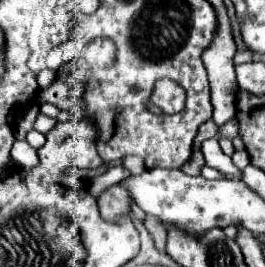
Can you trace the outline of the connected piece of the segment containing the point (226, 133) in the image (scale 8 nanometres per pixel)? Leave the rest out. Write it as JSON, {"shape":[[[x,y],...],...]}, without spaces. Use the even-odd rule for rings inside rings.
{"shape":[[[235,119],[230,120],[228,123],[223,125],[219,129],[220,130],[218,130],[218,140],[222,138],[227,138],[232,140],[238,135],[238,131],[239,131],[238,124]]]}

